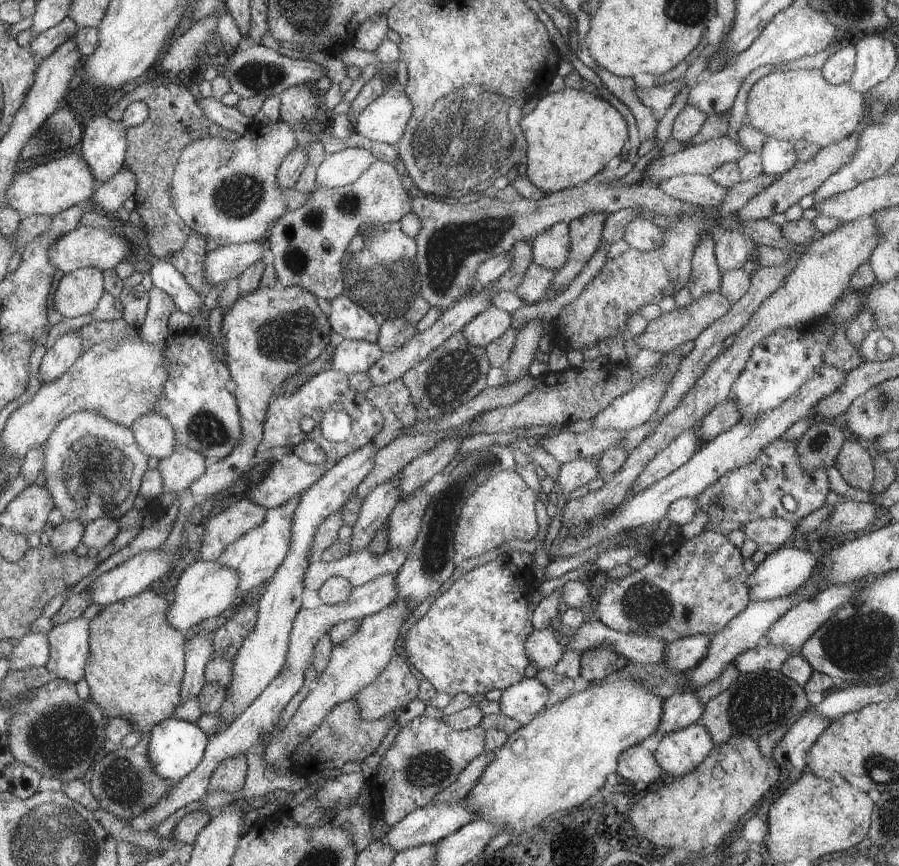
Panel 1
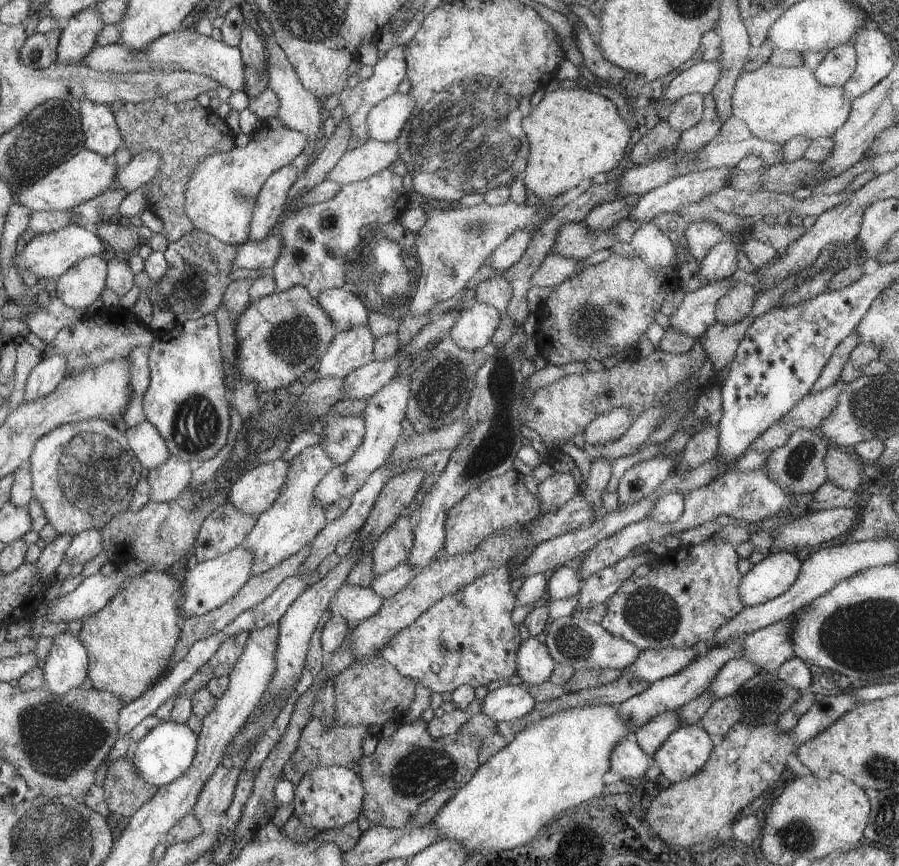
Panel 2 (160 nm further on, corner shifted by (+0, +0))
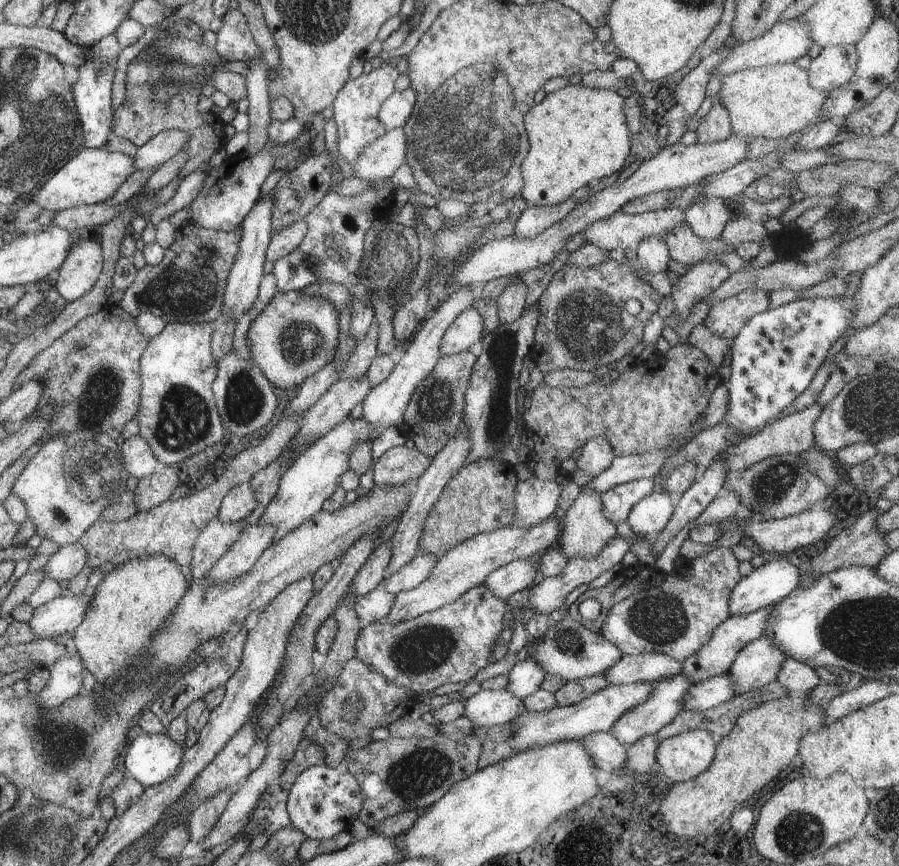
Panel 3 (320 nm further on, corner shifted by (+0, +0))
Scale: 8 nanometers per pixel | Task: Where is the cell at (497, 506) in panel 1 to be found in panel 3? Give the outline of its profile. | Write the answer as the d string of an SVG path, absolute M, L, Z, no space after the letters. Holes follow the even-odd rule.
M478 459L453 474L429 510L419 538L420 550L439 559L450 549L480 533L491 533L511 524L515 517L515 468L498 459Z

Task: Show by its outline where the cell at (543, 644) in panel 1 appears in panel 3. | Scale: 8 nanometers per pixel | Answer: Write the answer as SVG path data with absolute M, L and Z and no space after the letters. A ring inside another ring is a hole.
M527 658L524 662L518 661L507 674L508 684L505 690L524 700L541 688L545 674L545 670L535 660Z

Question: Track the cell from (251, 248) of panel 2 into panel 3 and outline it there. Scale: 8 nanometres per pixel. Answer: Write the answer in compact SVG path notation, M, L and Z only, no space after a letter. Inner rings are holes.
M303 219L293 223L290 227L285 227L280 232L273 232L265 259L276 263L280 258L291 254L306 236L306 230L308 230L308 224Z

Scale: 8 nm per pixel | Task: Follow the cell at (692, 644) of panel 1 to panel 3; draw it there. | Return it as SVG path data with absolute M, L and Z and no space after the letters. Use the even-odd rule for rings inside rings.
M662 653L624 655L604 672L609 685L627 685L646 681L660 681L679 675L683 662Z

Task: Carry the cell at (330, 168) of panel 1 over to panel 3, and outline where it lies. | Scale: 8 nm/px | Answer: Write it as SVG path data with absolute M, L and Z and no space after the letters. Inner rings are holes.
M399 127L366 144L353 165L354 176L367 181L391 178L406 163L406 134Z

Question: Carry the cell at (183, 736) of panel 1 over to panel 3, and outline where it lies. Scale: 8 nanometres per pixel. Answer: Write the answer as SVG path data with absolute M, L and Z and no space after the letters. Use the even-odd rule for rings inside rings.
M140 732L125 748L125 775L146 787L164 783L184 762L185 750L166 734Z

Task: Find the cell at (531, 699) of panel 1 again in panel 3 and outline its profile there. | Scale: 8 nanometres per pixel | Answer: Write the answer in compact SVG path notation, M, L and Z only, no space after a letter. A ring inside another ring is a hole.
M481 690L464 702L463 716L476 727L486 729L511 723L526 712L523 700L506 690Z

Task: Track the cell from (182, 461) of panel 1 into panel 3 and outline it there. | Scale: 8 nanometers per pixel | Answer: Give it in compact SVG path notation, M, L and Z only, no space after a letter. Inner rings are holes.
M164 466L151 477L140 479L134 490L136 508L140 512L148 512L170 498L170 494L178 485L178 474L171 466Z

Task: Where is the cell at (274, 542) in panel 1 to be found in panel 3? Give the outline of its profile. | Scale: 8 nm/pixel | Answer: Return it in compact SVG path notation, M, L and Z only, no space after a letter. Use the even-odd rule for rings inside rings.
M348 418L314 441L313 445L298 456L284 474L282 473L277 494L259 520L260 524L273 524L277 528L274 543L322 510L324 501L339 487L341 476L350 470L354 450L361 444L371 444L369 441L372 436L373 426L370 426L368 420Z

